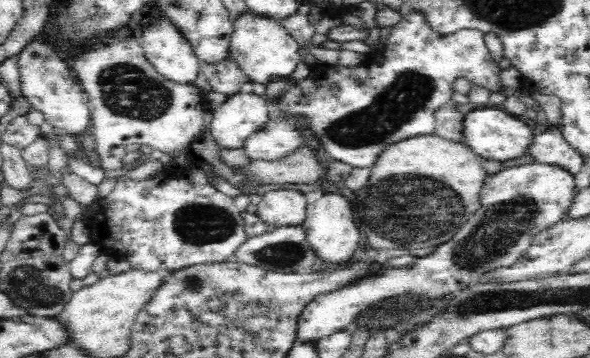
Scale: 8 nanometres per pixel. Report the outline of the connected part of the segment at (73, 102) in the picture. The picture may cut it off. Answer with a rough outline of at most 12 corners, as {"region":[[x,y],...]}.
{"region":[[40,37],[18,55],[21,94],[46,124],[91,130],[88,97]]}

